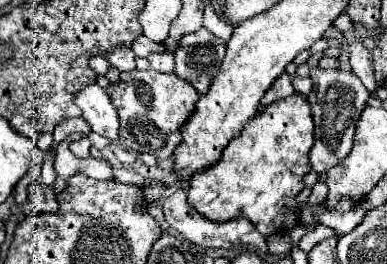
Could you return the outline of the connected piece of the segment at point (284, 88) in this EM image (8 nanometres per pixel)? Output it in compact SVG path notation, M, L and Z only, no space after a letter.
M281 74L281 76L273 82L271 90L267 90L267 94L263 96L263 106L259 106L259 112L261 112L265 106L269 106L271 102L277 102L277 100L287 98L287 96L291 96L291 94L293 94L291 76L289 76L289 74Z

